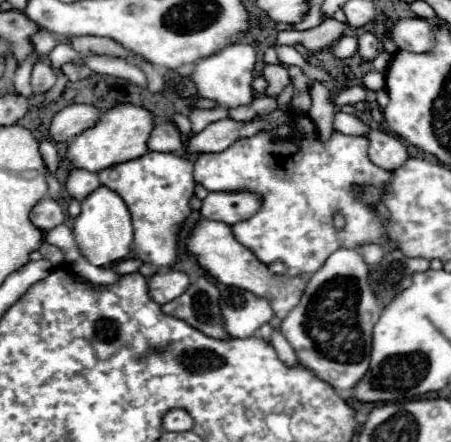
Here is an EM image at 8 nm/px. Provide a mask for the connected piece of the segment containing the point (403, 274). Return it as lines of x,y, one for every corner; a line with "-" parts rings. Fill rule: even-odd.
401,251
385,253
383,261
371,267
369,285
381,307
387,307
401,291
411,285
413,273
427,271
427,259
409,259

